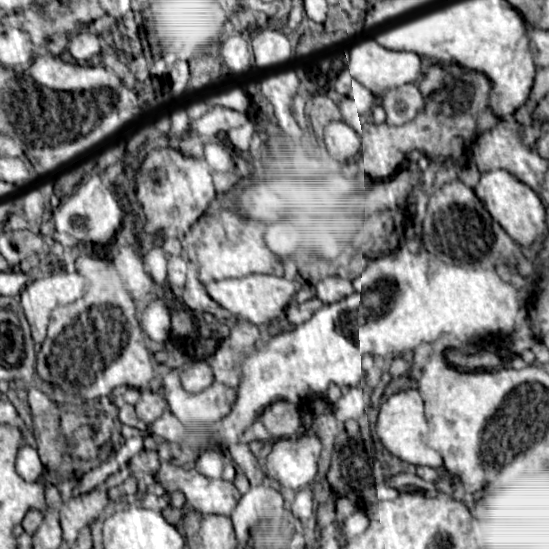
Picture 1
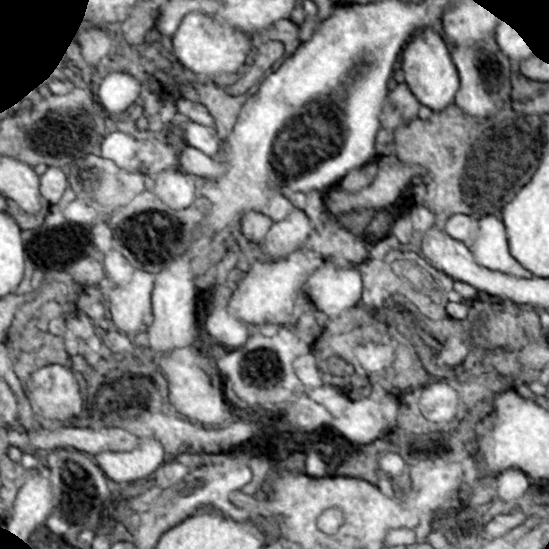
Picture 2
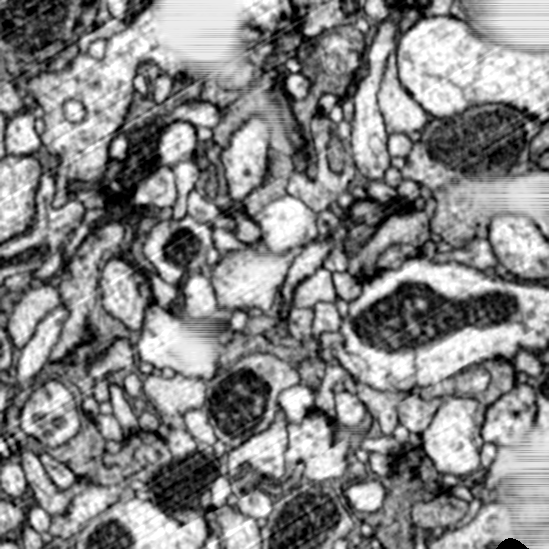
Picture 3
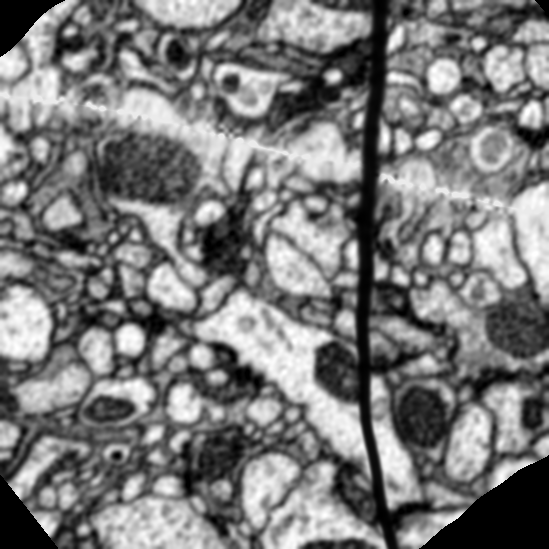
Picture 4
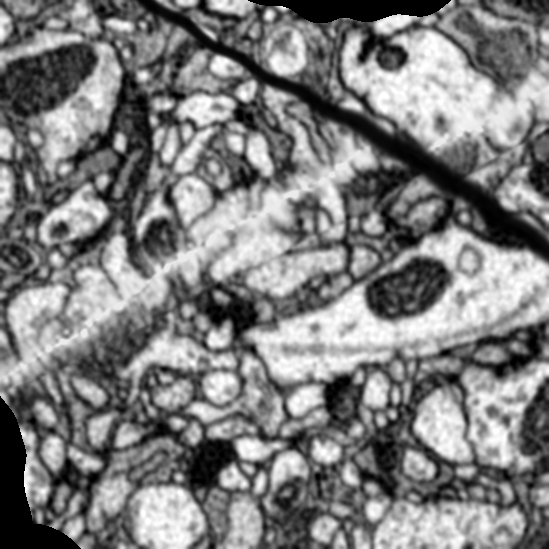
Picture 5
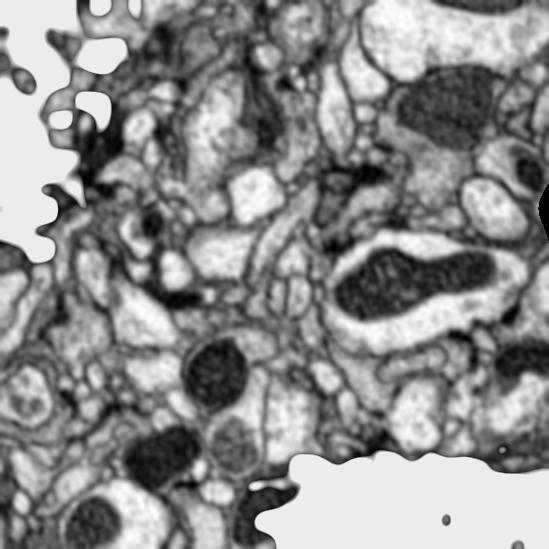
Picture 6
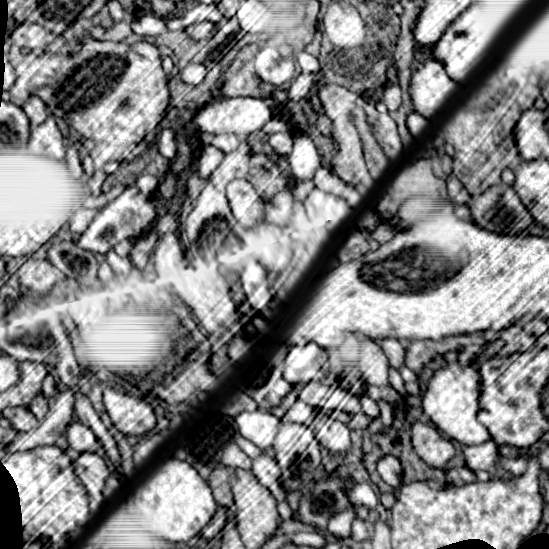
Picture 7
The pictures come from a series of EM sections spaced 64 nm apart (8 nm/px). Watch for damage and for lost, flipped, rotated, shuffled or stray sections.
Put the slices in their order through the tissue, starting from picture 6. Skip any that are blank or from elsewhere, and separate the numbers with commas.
6, 3, 2, 7, 5, 4, 1

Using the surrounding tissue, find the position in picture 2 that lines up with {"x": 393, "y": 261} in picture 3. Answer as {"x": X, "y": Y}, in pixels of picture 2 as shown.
{"x": 355, "y": 173}

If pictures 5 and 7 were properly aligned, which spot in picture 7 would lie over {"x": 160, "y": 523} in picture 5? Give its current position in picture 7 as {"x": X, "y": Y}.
{"x": 163, "y": 502}

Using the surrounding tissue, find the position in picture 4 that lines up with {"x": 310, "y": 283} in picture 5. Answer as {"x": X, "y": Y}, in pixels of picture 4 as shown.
{"x": 302, "y": 296}

